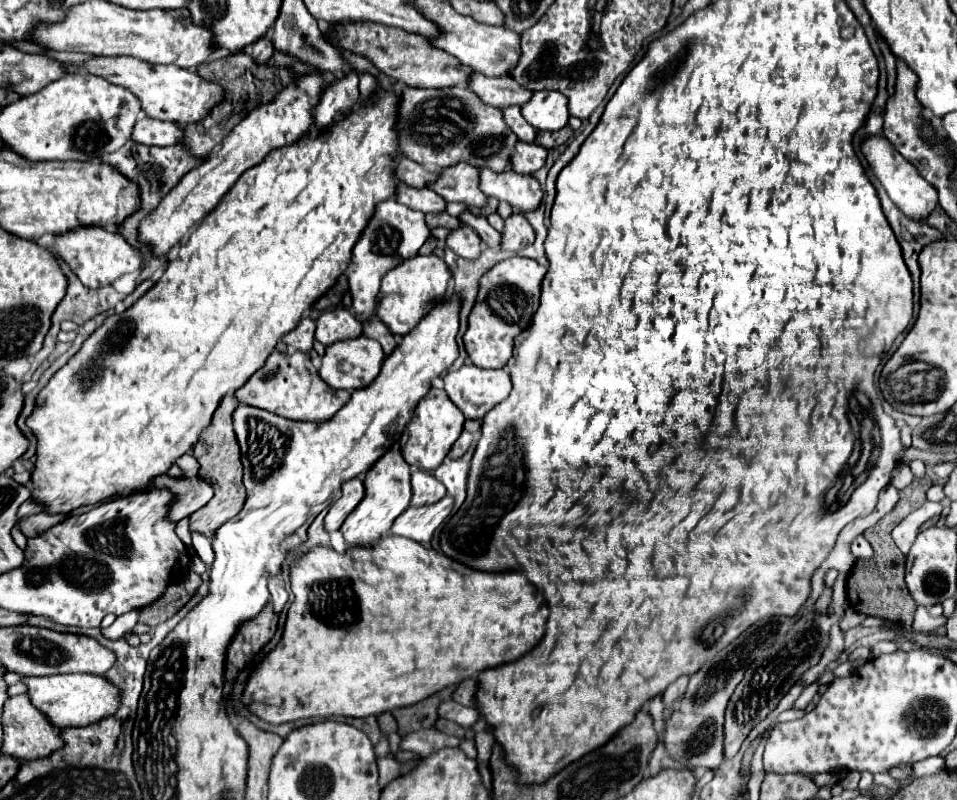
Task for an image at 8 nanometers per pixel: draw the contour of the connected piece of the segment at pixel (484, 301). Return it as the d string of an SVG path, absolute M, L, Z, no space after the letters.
M513 256L495 264L481 278L477 302L469 314L469 328L463 336L465 350L475 366L503 368L507 364L513 350L513 338L531 324L533 314L539 308L541 280L545 274L547 268L537 260Z

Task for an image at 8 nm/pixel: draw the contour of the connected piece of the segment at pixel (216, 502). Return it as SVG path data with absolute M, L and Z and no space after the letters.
M225 394L219 408L213 414L209 428L205 428L205 432L201 434L199 442L193 448L193 456L199 462L199 476L203 480L209 480L209 484L213 484L215 494L213 494L213 500L209 500L209 504L205 504L205 508L201 508L199 512L193 512L189 520L191 520L191 530L201 532L207 538L213 538L215 530L243 508L245 496L247 496L243 485L241 452L239 452L239 444L231 426L231 414L237 408L237 404L239 400L233 394Z

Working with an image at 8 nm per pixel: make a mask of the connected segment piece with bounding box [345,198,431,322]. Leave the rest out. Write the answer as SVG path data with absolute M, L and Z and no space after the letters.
M383 200L377 204L369 224L361 232L357 244L353 246L351 262L345 270L345 276L349 280L349 292L353 298L353 310L359 322L369 322L375 316L377 306L377 294L379 294L379 282L397 264L403 260L415 256L419 248L429 238L429 226L425 224L425 214L415 212L407 206L401 206L395 200Z

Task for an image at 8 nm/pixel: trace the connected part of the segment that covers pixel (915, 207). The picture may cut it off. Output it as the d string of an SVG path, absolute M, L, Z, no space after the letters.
M867 136L861 144L861 152L867 158L873 174L879 178L879 182L883 184L883 188L887 190L889 198L913 220L923 220L925 216L929 216L929 212L937 206L937 192L925 182L925 178L917 172L917 168L913 168L913 164L909 164L909 160L905 160L895 148L893 144L889 144L889 140L885 140L883 136Z

